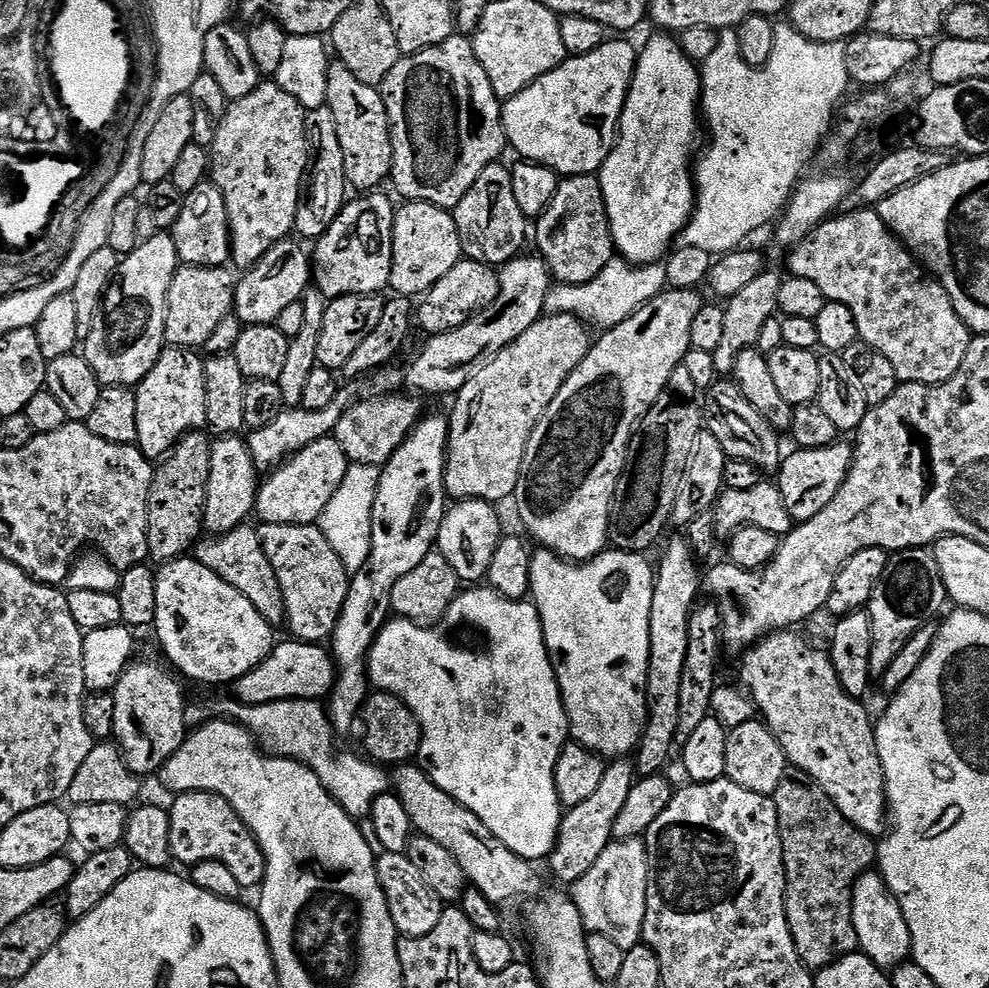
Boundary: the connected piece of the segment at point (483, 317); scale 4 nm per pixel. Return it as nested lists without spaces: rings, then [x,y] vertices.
[[[533,254],[529,260],[524,259],[514,259],[499,269],[500,289],[492,305],[475,312],[462,326],[425,339],[420,353],[409,362],[404,372],[404,380],[413,388],[413,393],[440,396],[443,392],[459,392],[482,365],[506,350],[510,342],[522,338],[522,334],[526,334],[526,330],[545,315],[544,303],[548,289],[553,287],[553,277],[539,255]]]

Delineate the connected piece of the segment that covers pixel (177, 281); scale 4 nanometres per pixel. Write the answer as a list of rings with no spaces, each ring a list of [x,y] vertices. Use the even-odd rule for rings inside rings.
[[[177,267],[170,282],[168,309],[166,310],[166,330],[164,339],[173,348],[200,350],[207,345],[210,334],[233,311],[236,302],[237,281],[232,280],[227,267],[189,268]]]

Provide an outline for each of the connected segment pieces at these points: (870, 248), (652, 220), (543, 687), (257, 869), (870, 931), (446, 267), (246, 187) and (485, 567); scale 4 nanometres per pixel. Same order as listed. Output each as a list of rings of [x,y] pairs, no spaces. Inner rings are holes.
[[[879,211],[845,212],[829,218],[795,245],[787,256],[787,271],[791,275],[814,282],[828,301],[850,306],[850,314],[854,314],[854,322],[858,322],[860,340],[890,361],[900,384],[945,384],[958,366],[962,366],[973,333],[962,322],[958,310],[954,310],[950,294],[946,294],[939,280],[929,275],[900,243],[886,222],[882,222]]]
[[[656,35],[660,36],[650,37],[644,49],[639,49],[636,72],[632,75],[632,85],[620,115],[616,144],[598,173],[615,251],[629,264],[637,266],[663,261],[673,247],[672,239],[675,236],[677,239],[687,228],[696,207],[692,167],[697,151],[696,131],[702,128],[700,68],[692,65],[693,57],[680,49],[679,39],[675,35]]]
[[[487,586],[473,588],[476,588],[473,592],[461,591],[435,626],[425,626],[415,620],[403,618],[389,619],[368,654],[368,678],[379,691],[397,696],[419,718],[421,731],[419,759],[431,780],[439,788],[446,790],[446,794],[450,794],[450,798],[457,800],[463,808],[474,813],[486,826],[486,830],[490,830],[490,834],[494,834],[498,842],[514,850],[514,854],[529,862],[537,862],[536,860],[540,859],[543,861],[551,856],[552,848],[556,845],[556,835],[560,832],[562,805],[556,789],[556,763],[570,736],[568,715],[556,681],[556,669],[548,659],[548,647],[544,641],[542,622],[535,604],[524,600],[507,600]]]
[[[181,792],[170,804],[168,821],[170,822],[170,850],[173,861],[178,865],[201,864],[207,860],[222,862],[234,878],[238,878],[241,889],[259,889],[264,883],[266,862],[260,844],[254,834],[238,818],[238,814],[222,798],[213,792]]]
[[[869,870],[857,878],[852,891],[852,917],[854,930],[858,934],[859,951],[869,956],[877,966],[895,970],[911,957],[910,926],[906,926],[902,906],[898,906],[898,902],[892,897],[892,891],[886,886],[879,871]]]
[[[421,200],[401,203],[396,208],[392,231],[392,265],[388,279],[391,291],[398,296],[423,297],[434,285],[446,278],[462,258],[455,215]]]
[[[262,82],[246,98],[231,101],[226,110],[226,114],[217,124],[215,133],[210,145],[210,180],[216,185],[216,189],[222,194],[226,202],[226,214],[228,215],[228,225],[232,235],[232,258],[231,263],[237,264],[240,270],[252,268],[267,254],[278,242],[289,239],[293,235],[296,226],[296,211],[302,199],[302,189],[306,184],[306,173],[310,168],[310,129],[306,123],[306,110],[286,90],[282,90],[275,82]]]
[[[461,500],[445,511],[435,547],[446,558],[446,562],[450,562],[462,582],[483,581],[490,570],[494,550],[498,550],[502,539],[500,516],[492,508],[495,507],[486,500]]]

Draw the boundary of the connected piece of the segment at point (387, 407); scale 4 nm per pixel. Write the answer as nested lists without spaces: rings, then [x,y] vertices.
[[[411,395],[408,396],[376,396],[373,400],[361,399],[348,408],[346,414],[342,414],[334,438],[340,443],[351,463],[383,466],[399,450],[402,442],[422,419],[419,402],[411,400],[416,399]]]

